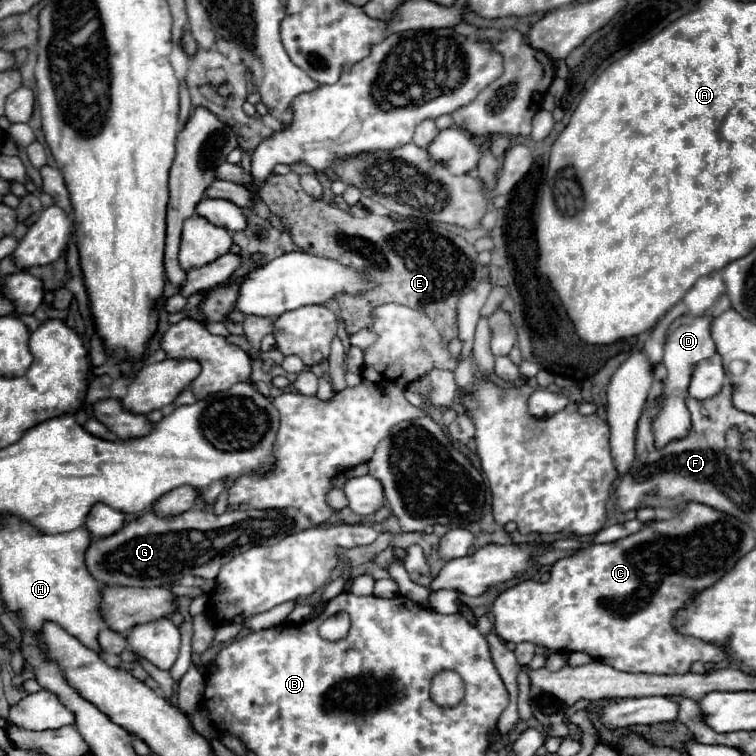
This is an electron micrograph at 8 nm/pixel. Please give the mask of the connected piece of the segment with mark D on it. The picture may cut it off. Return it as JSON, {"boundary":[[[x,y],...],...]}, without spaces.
{"boundary":[[[681,315],[675,319],[667,331],[667,341],[665,341],[665,357],[663,365],[667,367],[667,379],[663,381],[663,409],[657,415],[653,423],[653,433],[655,433],[655,443],[657,447],[663,447],[671,439],[681,439],[689,433],[691,427],[691,417],[685,407],[685,391],[691,381],[691,373],[695,363],[709,359],[715,353],[715,343],[711,339],[711,315]]]}

